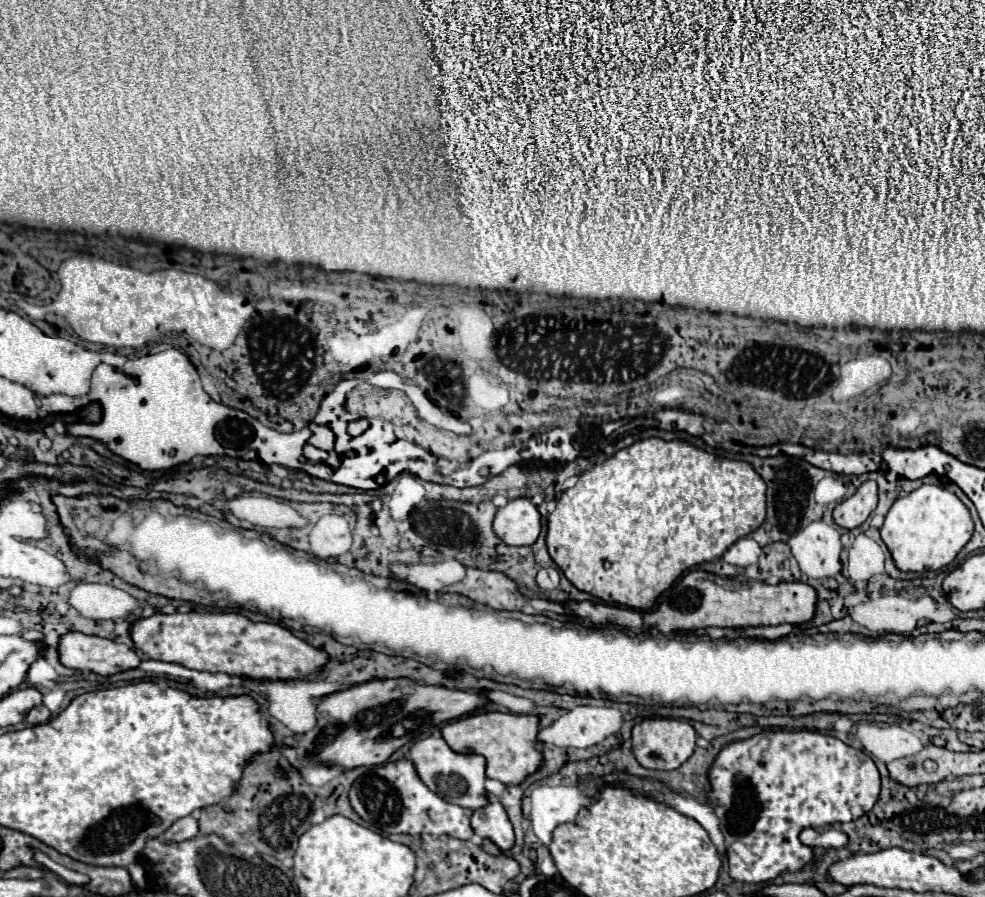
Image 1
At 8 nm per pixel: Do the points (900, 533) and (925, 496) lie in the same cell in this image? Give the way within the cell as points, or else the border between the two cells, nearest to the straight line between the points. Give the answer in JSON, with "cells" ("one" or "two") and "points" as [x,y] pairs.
{"cells":"one","points":[[911,513]]}

